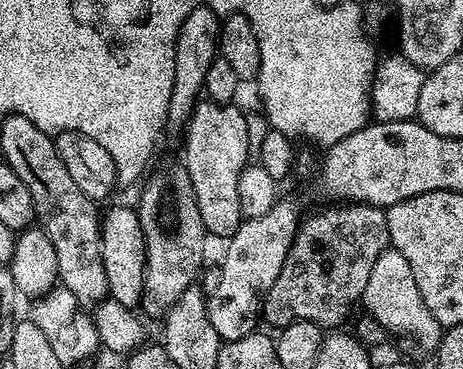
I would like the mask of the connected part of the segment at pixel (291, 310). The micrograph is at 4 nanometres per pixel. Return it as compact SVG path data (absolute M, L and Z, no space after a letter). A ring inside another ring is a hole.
M350 203L333 205L330 211L321 211L309 220L302 222L297 229L291 249L287 253L287 261L275 277L275 285L263 296L263 319L274 329L286 327L297 319L311 321L322 329L341 323L349 315L353 306L358 306L363 292L367 289L367 277L371 277L371 265L390 246L387 217L380 207L372 207L369 203Z

